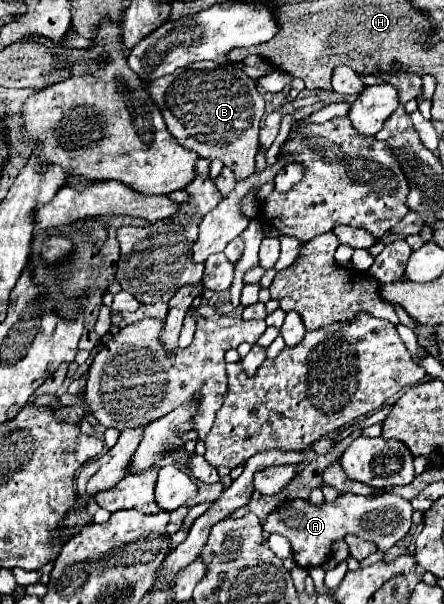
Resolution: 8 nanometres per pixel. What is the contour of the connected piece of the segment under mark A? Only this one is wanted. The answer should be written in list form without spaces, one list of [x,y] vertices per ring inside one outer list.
[[[342,493],[336,501],[324,501],[322,505],[314,505],[306,499],[290,499],[290,503],[276,507],[262,521],[262,529],[268,533],[278,533],[290,539],[294,561],[298,567],[318,567],[332,557],[332,545],[344,539],[348,533],[360,539],[376,543],[380,553],[386,553],[392,545],[396,545],[410,529],[412,521],[412,505],[410,501],[394,495],[380,497],[362,497],[354,493]]]

